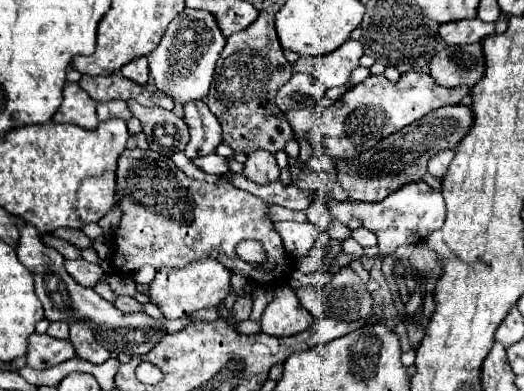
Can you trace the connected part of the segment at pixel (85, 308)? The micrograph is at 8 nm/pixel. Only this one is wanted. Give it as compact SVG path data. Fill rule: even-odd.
M19 220L19 230L21 230L21 242L17 248L17 256L19 256L21 264L25 264L31 270L31 274L35 276L35 292L45 308L45 318L49 322L59 320L59 322L73 324L77 320L87 320L93 326L93 334L95 334L97 342L105 350L115 352L115 354L127 354L127 356L147 354L157 342L163 340L165 326L161 320L155 320L149 314L125 314L125 312L117 310L111 302L103 300L95 290L85 288L85 286L73 282L73 278L69 278L69 274L63 266L65 258L57 250L53 250L41 242L37 228ZM133 330L143 330L145 342L141 342L141 344L133 342Z

